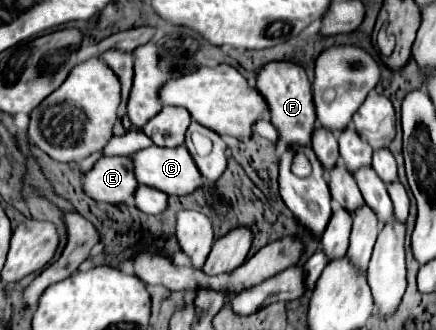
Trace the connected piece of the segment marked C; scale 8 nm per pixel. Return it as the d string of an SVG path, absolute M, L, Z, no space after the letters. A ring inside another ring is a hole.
M149 146L145 150L139 150L133 154L133 162L135 162L135 176L139 180L139 184L147 184L153 186L165 194L191 194L199 188L205 186L205 180L195 164L195 160L191 158L189 150L185 146L177 146L177 148L161 148L161 146Z

